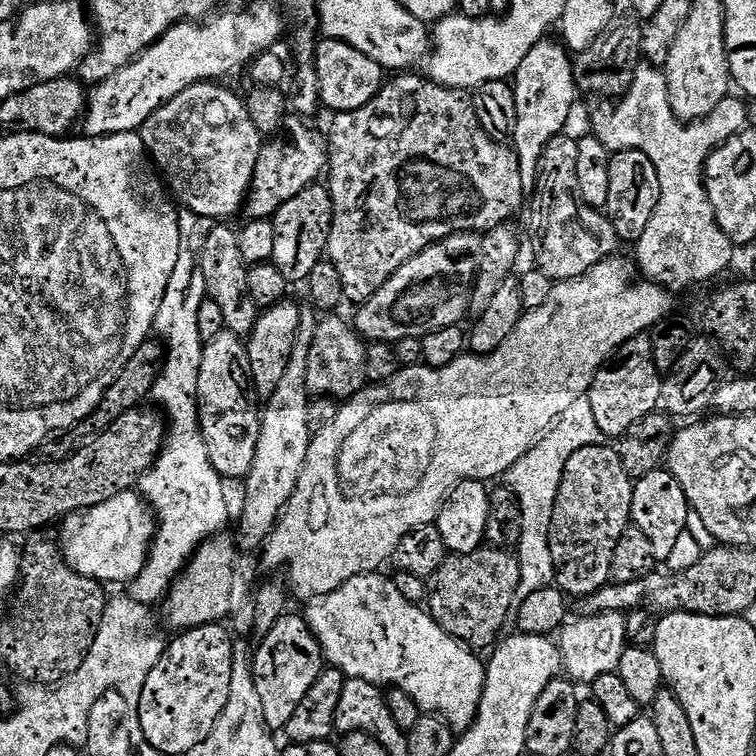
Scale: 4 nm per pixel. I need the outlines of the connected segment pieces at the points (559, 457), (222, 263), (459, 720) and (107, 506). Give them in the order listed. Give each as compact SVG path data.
M583 396L582 398L578 398L578 400L570 406L570 409L566 410L566 413L562 414L559 419L556 420L555 424L540 437L539 442L536 443L531 450L524 454L514 466L508 468L505 472L502 478L503 483L506 482L507 488L505 489L519 504L522 516L521 536L516 547L516 557L519 562L519 586L518 590L515 591L516 601L512 604L513 611L517 612L521 607L521 602L526 600L531 594L546 587L551 587L555 583L555 568L554 562L552 562L549 536L552 513L554 513L554 506L562 482L562 476L564 476L564 470L568 464L568 460L570 460L576 452L582 450L582 448L603 445L605 440L606 438L598 428L598 424L594 419L593 407L590 404L590 400L588 396Z
M220 222L212 228L202 240L198 252L198 276L204 280L207 299L218 304L227 331L241 338L248 338L255 328L258 309L254 298L250 298L248 289L248 269L240 250L240 238L237 229L227 228L227 223Z
M369 574L367 576L355 576L350 578L350 582L346 582L338 590L334 590L329 596L323 597L319 602L313 603L309 612L306 612L308 626L312 630L312 635L316 637L316 641L320 643L320 651L323 659L327 661L333 668L340 669L345 677L354 680L365 680L370 684L377 686L385 686L389 684L392 688L401 688L414 703L421 709L424 714L431 714L444 721L453 733L463 734L471 728L476 720L476 715L479 714L479 704L482 698L482 690L484 689L484 673L486 671L485 661L479 660L477 653L473 649L463 645L459 640L455 640L446 629L441 626L437 620L433 620L431 615L419 603L413 603L407 595L400 592L396 585L395 579L380 576L384 574Z
M139 491L120 492L114 498L83 513L84 521L62 544L64 559L78 574L98 580L105 586L127 585L137 580L148 561L156 536L157 520L152 508Z

